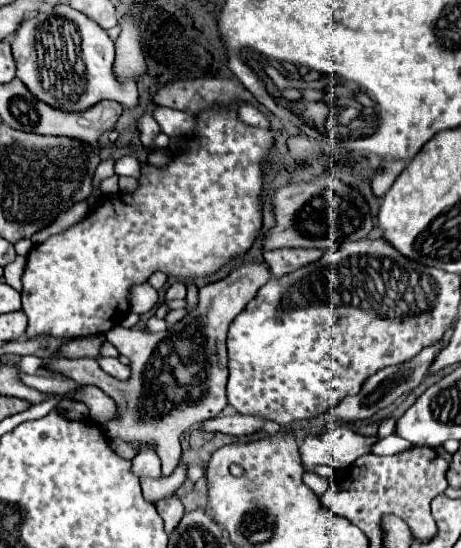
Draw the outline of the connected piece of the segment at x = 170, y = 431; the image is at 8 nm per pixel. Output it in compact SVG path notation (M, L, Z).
M246 263L232 271L226 279L216 281L212 285L206 285L198 291L198 307L190 311L182 321L178 321L172 331L162 331L162 333L150 333L150 331L140 331L140 329L126 329L126 327L112 327L108 331L108 341L120 351L120 355L126 355L132 365L122 365L118 359L112 357L76 358L54 357L48 361L48 369L60 375L66 375L74 379L78 385L96 385L100 387L106 395L110 395L120 411L120 417L114 421L108 421L104 425L106 433L120 433L120 435L178 435L178 459L182 455L180 449L180 435L188 431L192 425L208 421L216 417L226 405L226 379L228 379L228 355L226 355L226 335L232 319L248 305L248 301L256 295L256 291L270 279L270 271L266 265L258 263Z

